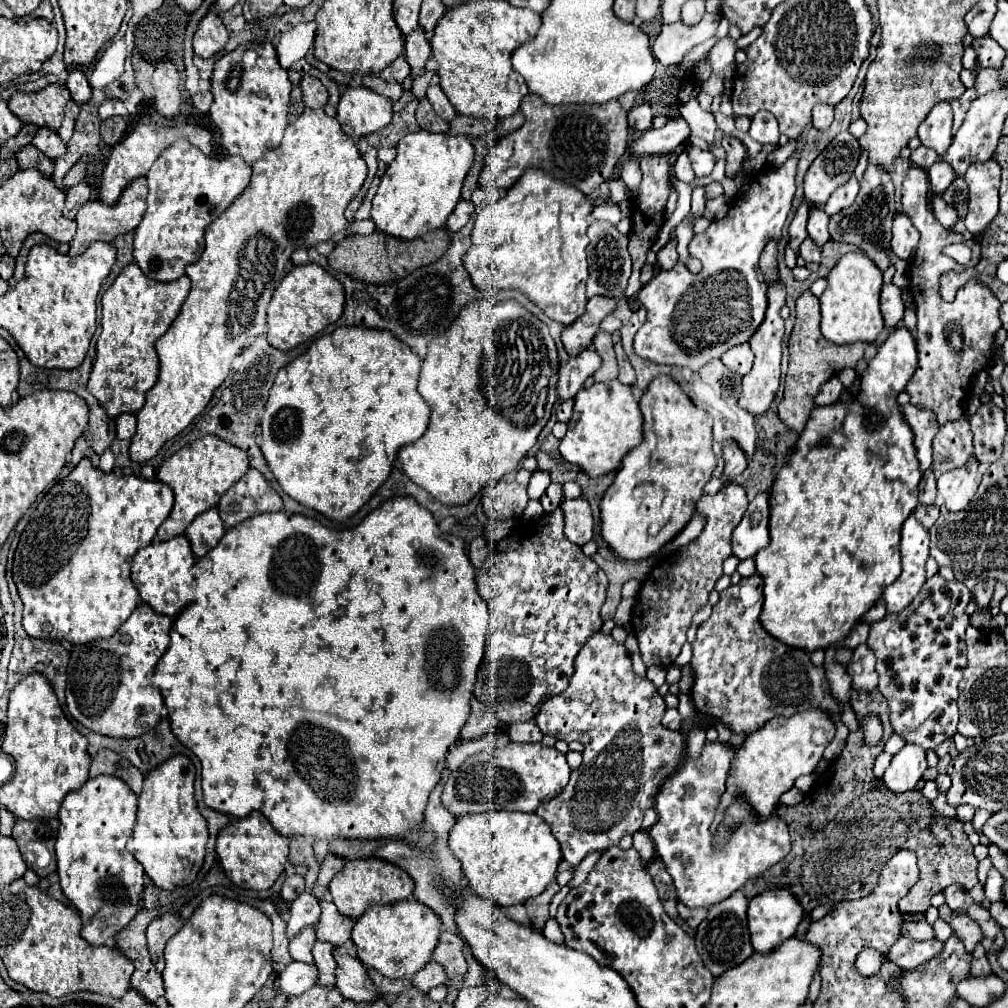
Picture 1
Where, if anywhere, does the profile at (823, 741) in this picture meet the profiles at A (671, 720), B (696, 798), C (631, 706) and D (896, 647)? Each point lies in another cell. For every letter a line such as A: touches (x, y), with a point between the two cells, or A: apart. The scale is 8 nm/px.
A: apart
B: touches (734, 798)
C: apart
D: apart

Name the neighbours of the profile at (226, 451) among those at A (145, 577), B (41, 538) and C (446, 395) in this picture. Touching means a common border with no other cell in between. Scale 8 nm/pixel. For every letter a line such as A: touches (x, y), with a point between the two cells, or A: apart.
A: touches (171, 537)
B: touches (171, 507)
C: apart

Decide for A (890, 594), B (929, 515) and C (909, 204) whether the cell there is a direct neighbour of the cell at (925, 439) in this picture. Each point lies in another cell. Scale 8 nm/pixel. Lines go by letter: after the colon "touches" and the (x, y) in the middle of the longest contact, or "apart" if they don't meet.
A: apart
B: apart
C: touches (926, 409)

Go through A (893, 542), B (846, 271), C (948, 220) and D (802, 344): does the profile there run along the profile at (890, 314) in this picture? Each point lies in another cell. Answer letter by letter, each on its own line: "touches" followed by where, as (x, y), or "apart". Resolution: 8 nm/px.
A: touches (894, 328)
B: touches (880, 308)
C: apart
D: apart

